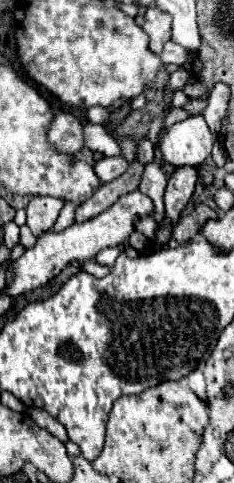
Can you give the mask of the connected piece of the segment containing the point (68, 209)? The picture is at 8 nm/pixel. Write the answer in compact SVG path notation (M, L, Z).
M67 202L67 204L63 206L63 210L61 210L61 214L59 214L53 230L55 230L55 232L61 232L61 230L69 228L73 222L75 222L75 204Z

